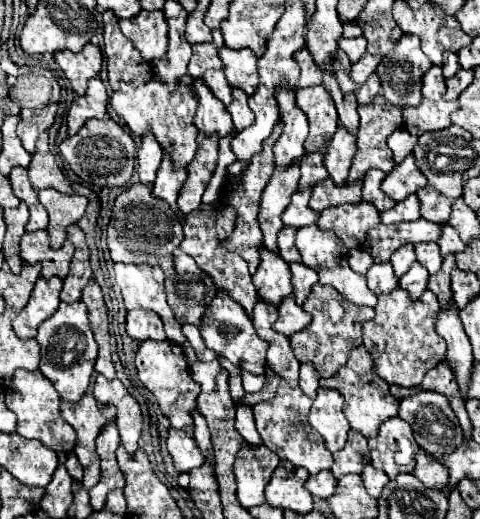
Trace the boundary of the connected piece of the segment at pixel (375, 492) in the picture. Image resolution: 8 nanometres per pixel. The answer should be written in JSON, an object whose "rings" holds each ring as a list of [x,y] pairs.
{"rings":[[[366,464],[364,472],[362,472],[360,476],[362,476],[362,480],[364,480],[364,486],[366,486],[368,494],[374,496],[374,498],[380,498],[382,488],[388,484],[388,476],[384,476],[384,472],[372,468],[372,464]]]}

